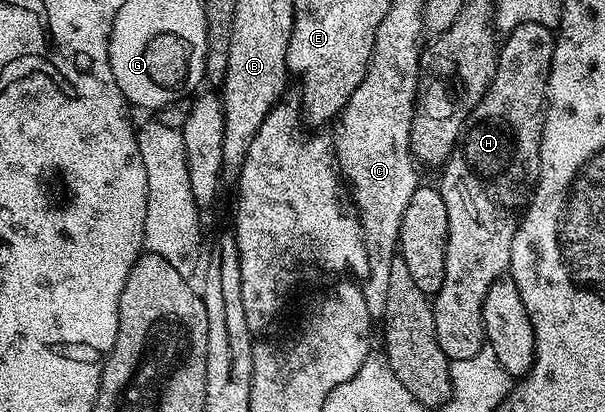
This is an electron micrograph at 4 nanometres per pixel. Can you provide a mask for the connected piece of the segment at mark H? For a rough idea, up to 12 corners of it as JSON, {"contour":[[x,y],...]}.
{"contour":[[506,34],[437,181],[450,362],[485,348],[539,182],[556,34]]}

